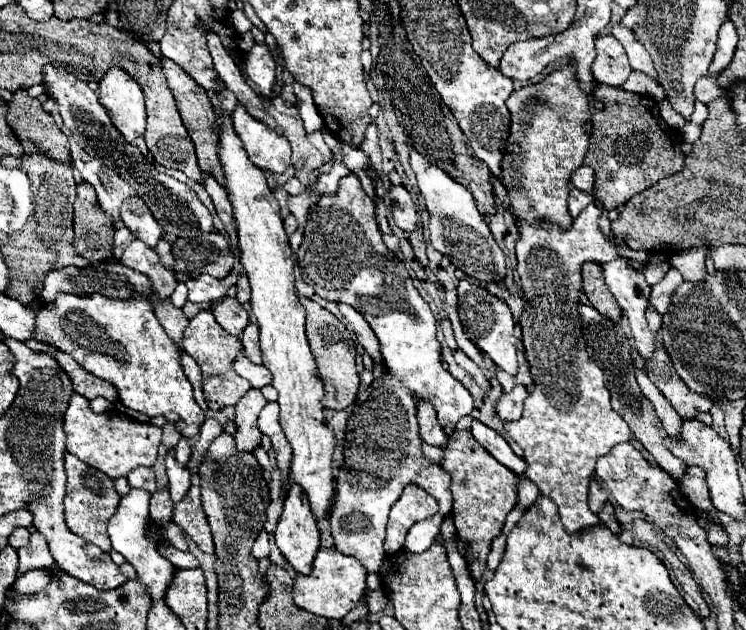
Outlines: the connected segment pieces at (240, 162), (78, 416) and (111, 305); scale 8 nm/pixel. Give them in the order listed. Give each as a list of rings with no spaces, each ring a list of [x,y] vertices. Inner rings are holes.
[[[216,110],[216,114],[220,122],[220,162],[226,176],[226,192],[234,206],[234,218],[238,222],[242,252],[240,262],[250,280],[250,304],[260,326],[262,364],[274,376],[272,386],[278,390],[280,426],[294,450],[290,478],[306,492],[314,518],[322,520],[332,508],[332,498],[336,490],[332,476],[332,454],[336,438],[324,420],[324,384],[320,382],[320,374],[304,334],[306,312],[298,302],[294,288],[292,250],[282,226],[280,206],[266,184],[264,172],[248,160],[240,138],[232,128],[232,122],[224,114],[220,114],[220,110]]]
[[[72,394],[70,406],[66,410],[64,432],[66,450],[78,456],[82,462],[90,464],[92,468],[104,472],[112,480],[126,476],[136,466],[154,466],[162,436],[162,430],[158,426],[138,422],[122,412],[110,410],[104,414],[94,414],[90,402],[78,394]]]
[[[60,294],[54,302],[38,310],[34,340],[70,354],[84,370],[114,384],[126,408],[142,410],[148,418],[176,412],[184,436],[196,436],[200,432],[204,412],[192,396],[192,384],[180,368],[180,354],[174,342],[164,334],[154,316],[150,298],[142,294],[128,300],[102,294]]]

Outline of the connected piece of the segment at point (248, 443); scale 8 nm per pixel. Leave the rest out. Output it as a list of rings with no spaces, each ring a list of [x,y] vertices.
[[[250,390],[238,404],[236,404],[236,448],[244,452],[254,452],[260,446],[262,432],[256,426],[260,410],[266,406],[266,398],[262,396],[260,390]]]

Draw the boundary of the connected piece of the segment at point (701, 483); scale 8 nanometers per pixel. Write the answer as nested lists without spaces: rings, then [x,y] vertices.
[[[691,466],[686,469],[686,476],[680,480],[680,492],[684,494],[684,498],[698,510],[706,510],[710,512],[712,500],[710,500],[710,492],[708,492],[708,484],[704,480],[704,470],[700,466]]]

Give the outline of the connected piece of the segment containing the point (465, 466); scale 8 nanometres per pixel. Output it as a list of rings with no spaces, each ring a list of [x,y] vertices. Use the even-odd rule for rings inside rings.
[[[456,430],[442,450],[444,450],[442,468],[452,476],[450,490],[454,496],[452,506],[454,526],[460,540],[468,542],[468,564],[472,570],[472,578],[478,580],[486,570],[486,556],[490,552],[490,544],[502,532],[504,520],[516,504],[518,476],[512,470],[500,466],[498,460],[474,440],[470,430]]]

